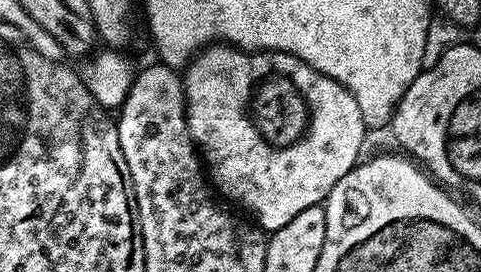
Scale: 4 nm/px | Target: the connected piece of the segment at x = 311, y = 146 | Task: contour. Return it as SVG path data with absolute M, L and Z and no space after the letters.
M230 45L204 47L198 55L192 58L182 72L181 86L185 100L187 134L191 136L196 148L205 160L205 171L214 190L228 204L236 203L237 206L244 207L248 211L246 214L258 226L262 227L264 232L270 233L281 229L281 225L289 225L289 221L293 221L293 217L297 217L297 213L301 213L301 209L320 206L326 200L327 194L333 189L333 185L337 185L337 181L341 181L341 177L345 177L345 173L352 171L356 163L360 162L359 150L363 147L365 128L361 109L357 109L357 101L337 81L317 73L317 69L305 65L305 61L301 61L289 53L284 51L241 51L238 47Z

